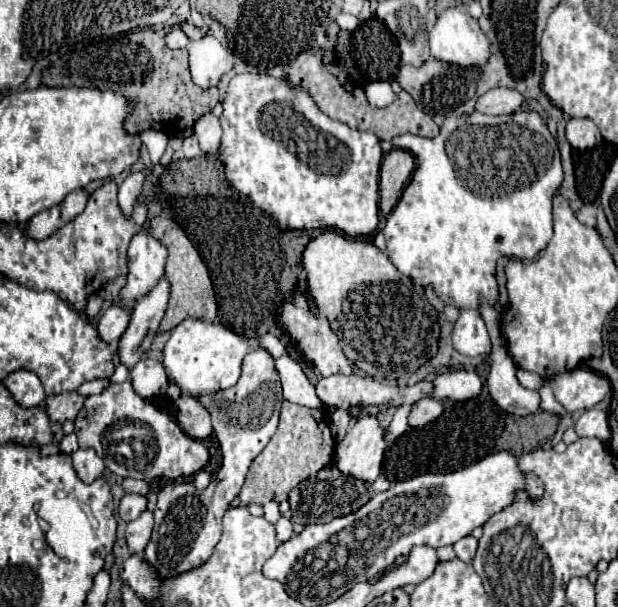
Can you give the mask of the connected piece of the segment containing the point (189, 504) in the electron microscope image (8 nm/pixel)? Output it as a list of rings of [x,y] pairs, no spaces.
[[[255,348],[243,360],[239,382],[219,394],[199,398],[211,410],[213,430],[221,444],[221,468],[205,490],[197,490],[191,482],[167,484],[159,490],[157,508],[153,512],[155,526],[145,548],[145,562],[155,568],[159,580],[175,578],[209,560],[215,544],[221,538],[221,518],[229,502],[239,494],[245,474],[253,458],[267,446],[279,424],[279,410],[283,402],[275,358],[265,348]]]

